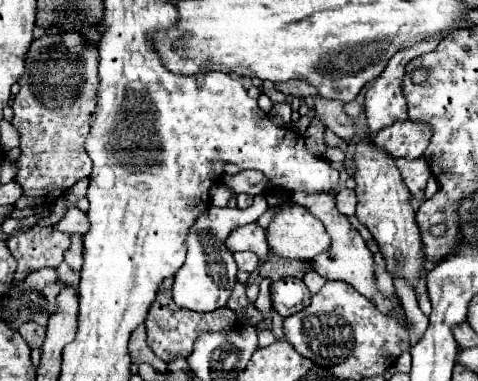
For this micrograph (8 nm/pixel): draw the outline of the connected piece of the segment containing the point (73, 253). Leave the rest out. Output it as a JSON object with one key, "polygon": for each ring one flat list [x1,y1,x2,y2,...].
{"polygon":[[78,233,70,235,70,247,68,247,68,253,64,253,64,261,76,273,82,269,82,235]]}

